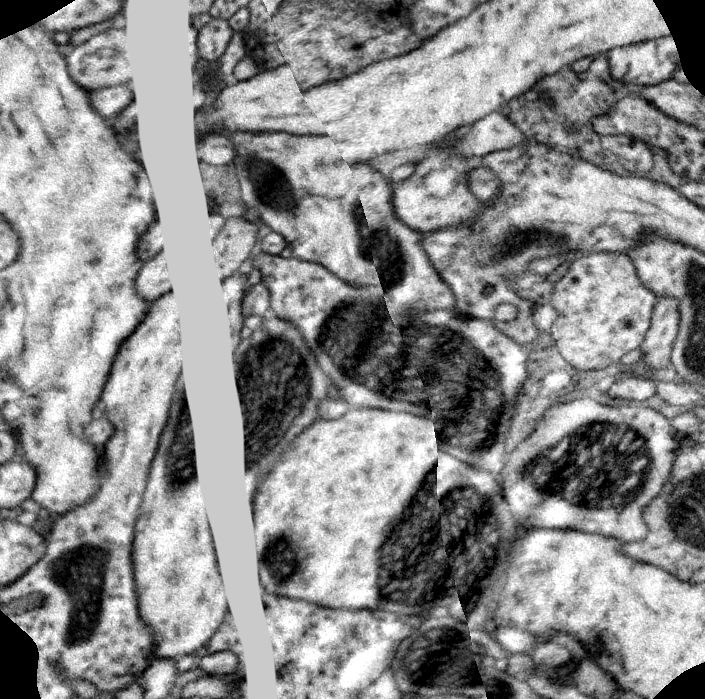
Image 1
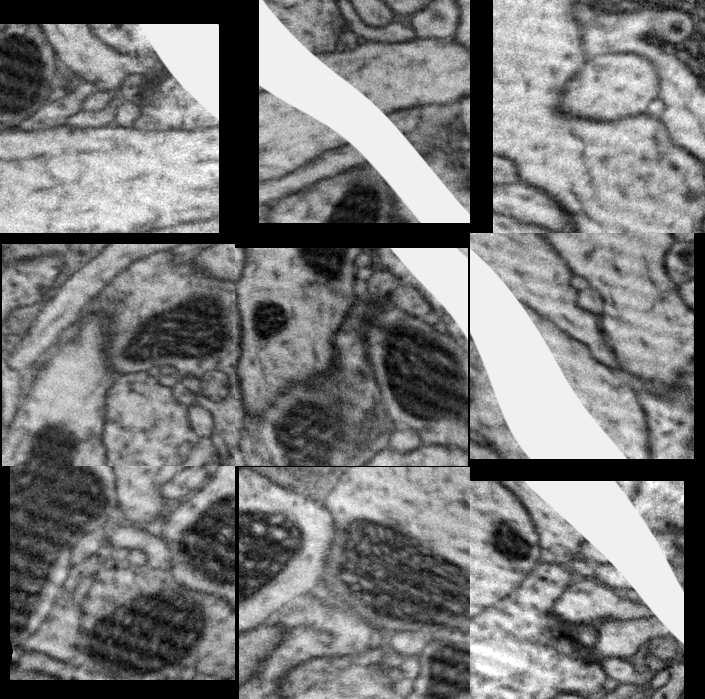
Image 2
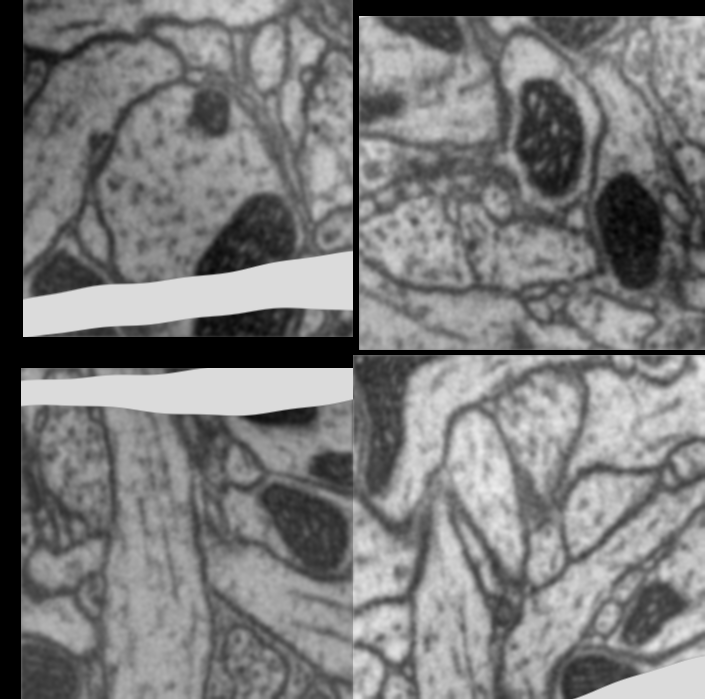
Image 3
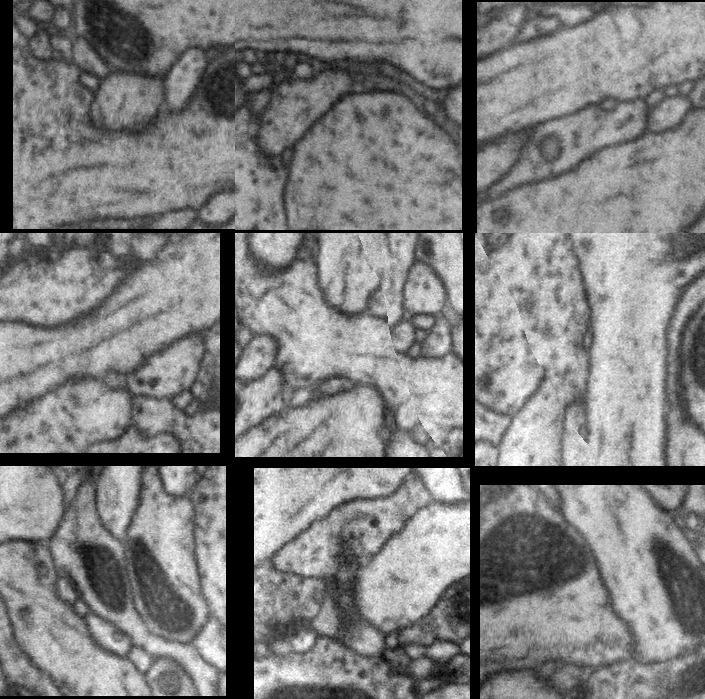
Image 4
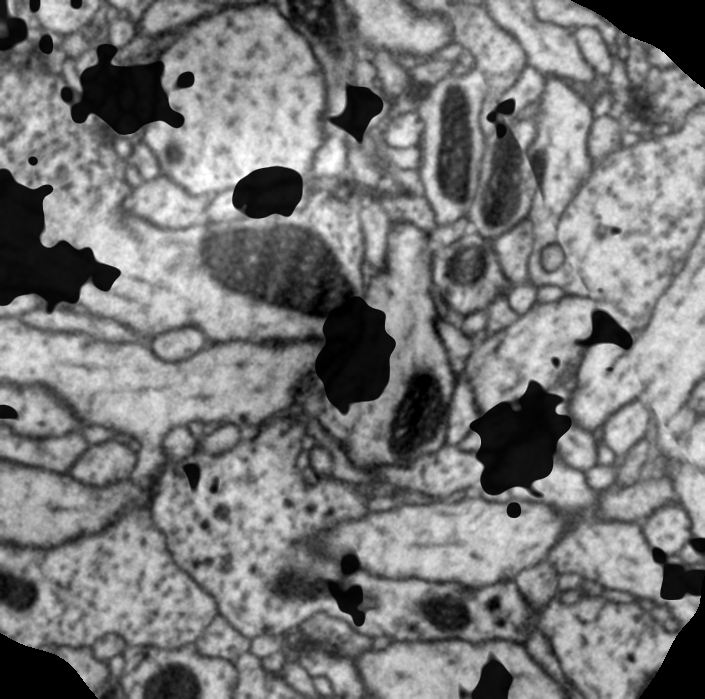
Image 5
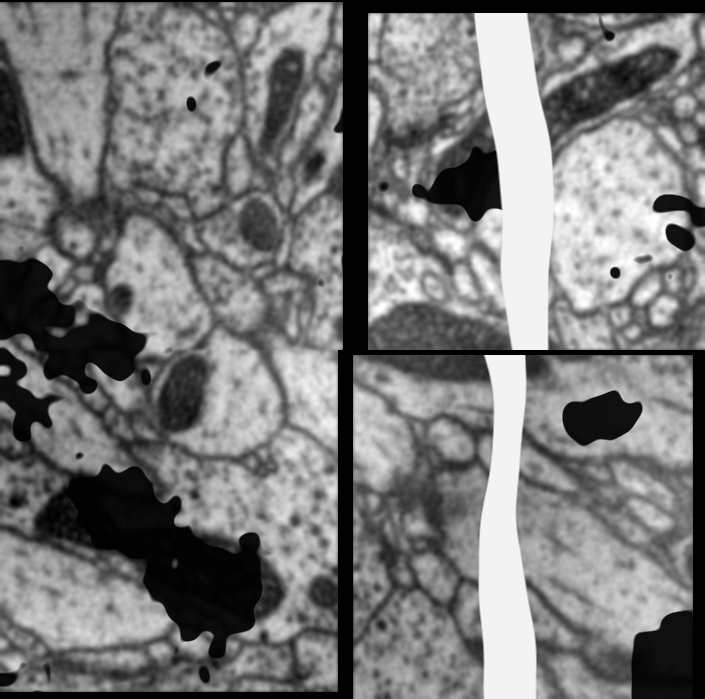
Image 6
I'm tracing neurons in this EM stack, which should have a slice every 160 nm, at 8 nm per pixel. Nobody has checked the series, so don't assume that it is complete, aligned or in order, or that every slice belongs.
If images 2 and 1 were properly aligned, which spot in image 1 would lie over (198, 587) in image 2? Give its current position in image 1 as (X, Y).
(636, 493)

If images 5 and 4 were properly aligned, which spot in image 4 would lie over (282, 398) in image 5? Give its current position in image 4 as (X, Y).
(572, 672)

